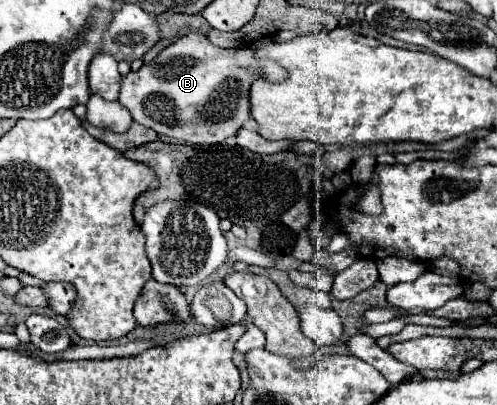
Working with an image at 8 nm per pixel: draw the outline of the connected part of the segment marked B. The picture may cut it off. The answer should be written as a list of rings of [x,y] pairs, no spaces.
[[[190,33],[178,39],[174,45],[166,47],[152,63],[142,65],[140,71],[130,71],[122,79],[118,101],[128,107],[134,121],[154,129],[160,135],[172,137],[180,143],[218,145],[224,139],[236,135],[238,129],[250,119],[250,85],[258,77],[264,77],[270,83],[282,83],[286,81],[288,73],[284,67],[270,59],[258,59],[250,47],[222,49],[210,43],[206,35]]]

